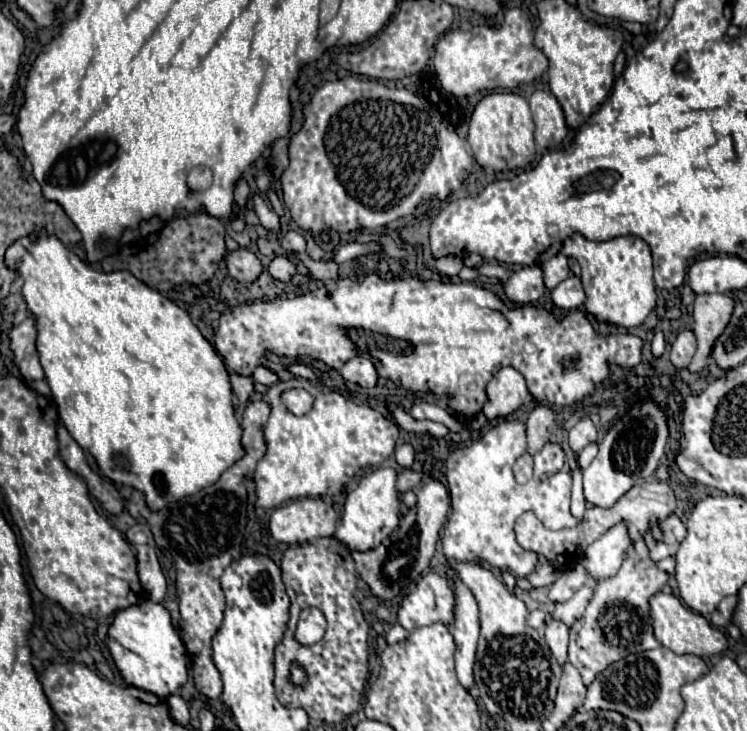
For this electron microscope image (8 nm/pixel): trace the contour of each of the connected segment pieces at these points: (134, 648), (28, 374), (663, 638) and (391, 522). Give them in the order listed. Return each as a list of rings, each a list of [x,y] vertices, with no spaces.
[[[142,602],[116,612],[108,630],[108,650],[128,684],[154,692],[160,698],[176,694],[188,680],[186,648],[172,626],[170,612],[158,602]]]
[[[28,316],[22,324],[12,328],[10,348],[14,350],[14,364],[18,366],[22,378],[26,382],[44,378],[44,370],[40,370],[40,358],[36,350],[36,320]]]
[[[658,592],[652,600],[650,600],[650,610],[652,610],[652,618],[654,618],[654,634],[658,638],[658,642],[670,650],[674,650],[676,654],[696,654],[696,656],[716,656],[722,654],[724,650],[728,650],[728,640],[726,636],[714,628],[702,614],[690,610],[688,606],[682,604],[680,598],[676,598],[674,594],[664,594]]]
[[[378,468],[360,480],[358,488],[346,496],[344,514],[334,534],[338,542],[346,544],[350,550],[366,552],[366,550],[376,548],[384,538],[392,534],[392,530],[398,526],[398,516],[400,516],[396,476],[398,474],[394,468]]]

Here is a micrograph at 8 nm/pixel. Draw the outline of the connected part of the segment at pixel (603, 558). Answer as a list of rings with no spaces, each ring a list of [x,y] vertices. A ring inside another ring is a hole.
[[[618,522],[586,548],[582,554],[582,566],[586,566],[592,578],[610,578],[620,570],[628,546],[630,536],[626,522]]]

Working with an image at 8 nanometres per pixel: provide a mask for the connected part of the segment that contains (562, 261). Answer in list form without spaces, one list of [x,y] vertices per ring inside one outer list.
[[[556,254],[554,258],[550,258],[548,262],[542,264],[542,270],[544,270],[544,282],[546,282],[546,288],[552,290],[556,288],[562,280],[568,278],[570,274],[570,268],[568,268],[568,260],[564,254]]]

